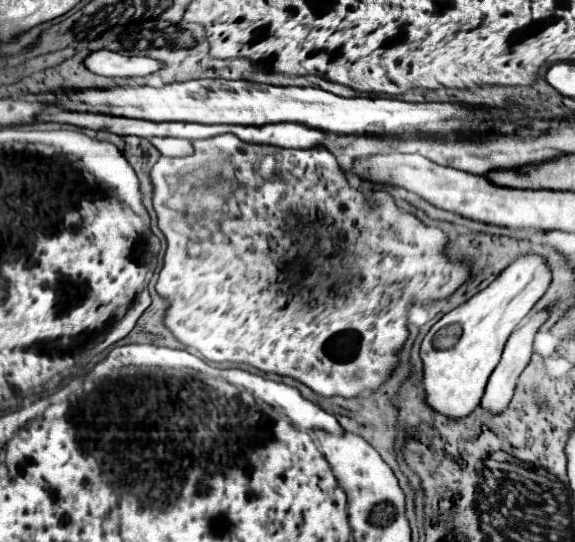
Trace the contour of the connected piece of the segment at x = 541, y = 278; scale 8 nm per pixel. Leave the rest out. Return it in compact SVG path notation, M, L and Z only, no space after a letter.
M524 255L518 257L506 271L502 271L500 277L492 285L488 285L484 291L468 299L464 305L456 307L454 311L446 313L440 321L436 321L420 345L420 357L422 357L422 389L424 389L424 403L434 411L448 419L464 419L468 417L478 405L484 395L484 387L488 383L490 373L496 369L502 349L512 333L512 329L532 311L536 301L544 295L544 291L550 285L550 269L546 261L538 255Z

